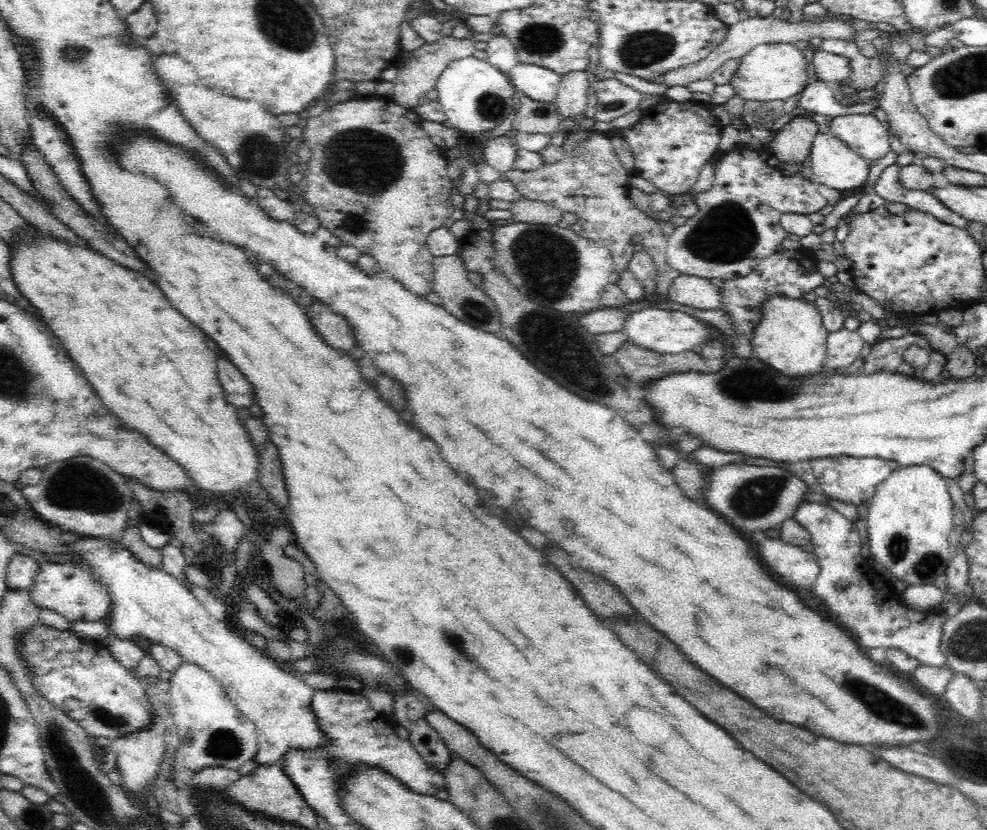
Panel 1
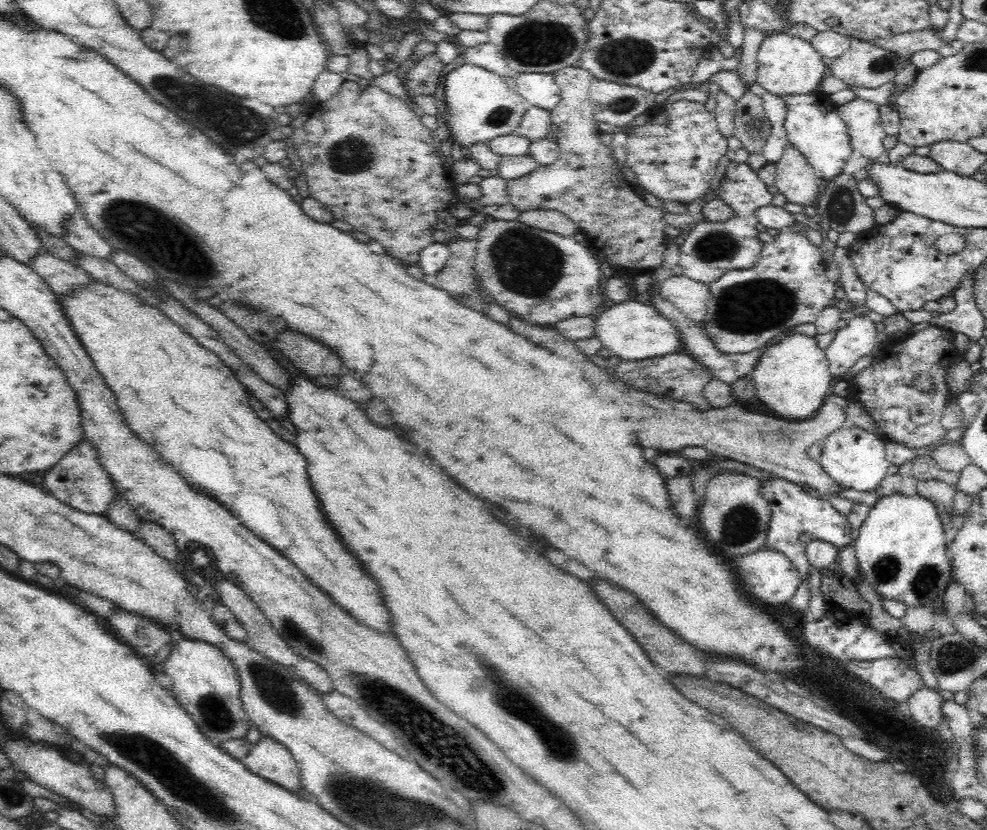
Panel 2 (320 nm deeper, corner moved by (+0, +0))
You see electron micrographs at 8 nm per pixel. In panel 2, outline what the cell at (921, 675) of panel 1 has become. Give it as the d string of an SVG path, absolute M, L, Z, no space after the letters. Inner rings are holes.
M922 687L910 696L906 702L911 712L911 717L914 722L918 722L920 726L924 726L926 730L936 729L942 722L942 711L940 706L944 700L940 695L941 689L932 689Z

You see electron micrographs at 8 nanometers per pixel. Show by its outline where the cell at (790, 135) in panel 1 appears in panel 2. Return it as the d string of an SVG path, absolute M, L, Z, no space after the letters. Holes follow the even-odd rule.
M786 144L782 158L776 162L775 184L773 190L777 195L783 195L786 202L802 204L806 207L816 203L821 189L816 185L816 173L807 158L791 144Z

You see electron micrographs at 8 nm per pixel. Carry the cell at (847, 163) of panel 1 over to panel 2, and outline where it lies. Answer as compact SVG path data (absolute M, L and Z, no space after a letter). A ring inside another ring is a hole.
M820 90L808 94L785 94L779 97L786 100L786 107L788 107L784 128L789 144L797 148L807 158L807 161L813 166L816 176L828 182L835 179L841 174L840 171L844 168L844 164L850 158L850 153L853 150L846 123L840 117L838 106L831 102L829 95Z

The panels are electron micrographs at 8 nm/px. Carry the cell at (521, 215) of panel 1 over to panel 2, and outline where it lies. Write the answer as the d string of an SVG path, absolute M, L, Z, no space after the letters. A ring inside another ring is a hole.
M528 210L520 213L517 220L532 228L546 230L560 236L573 237L580 231L579 226L572 222L569 216L557 210Z

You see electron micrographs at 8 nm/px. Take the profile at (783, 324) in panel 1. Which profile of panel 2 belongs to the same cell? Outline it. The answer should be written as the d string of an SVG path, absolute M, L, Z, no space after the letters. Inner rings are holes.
M785 333L766 345L750 377L764 411L786 420L802 422L816 416L830 394L833 376L825 350L818 347L814 337Z

